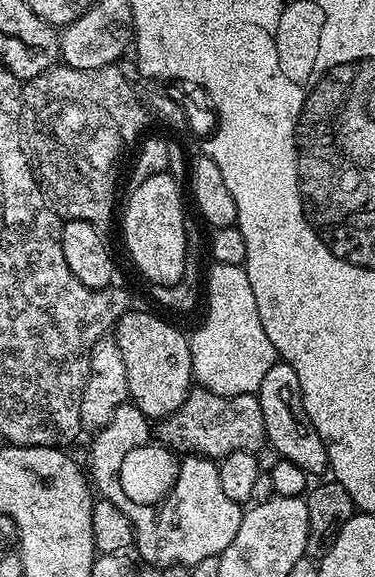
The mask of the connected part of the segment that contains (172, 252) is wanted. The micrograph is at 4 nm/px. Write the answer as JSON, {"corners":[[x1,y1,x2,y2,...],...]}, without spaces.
{"corners":[[167,173,148,177,148,181,137,184,134,192,126,199,126,212,121,212,122,235,130,250,130,259,138,266,138,271,151,284,175,283,184,273,186,239,186,211,182,208,184,191,178,188,173,174]]}

